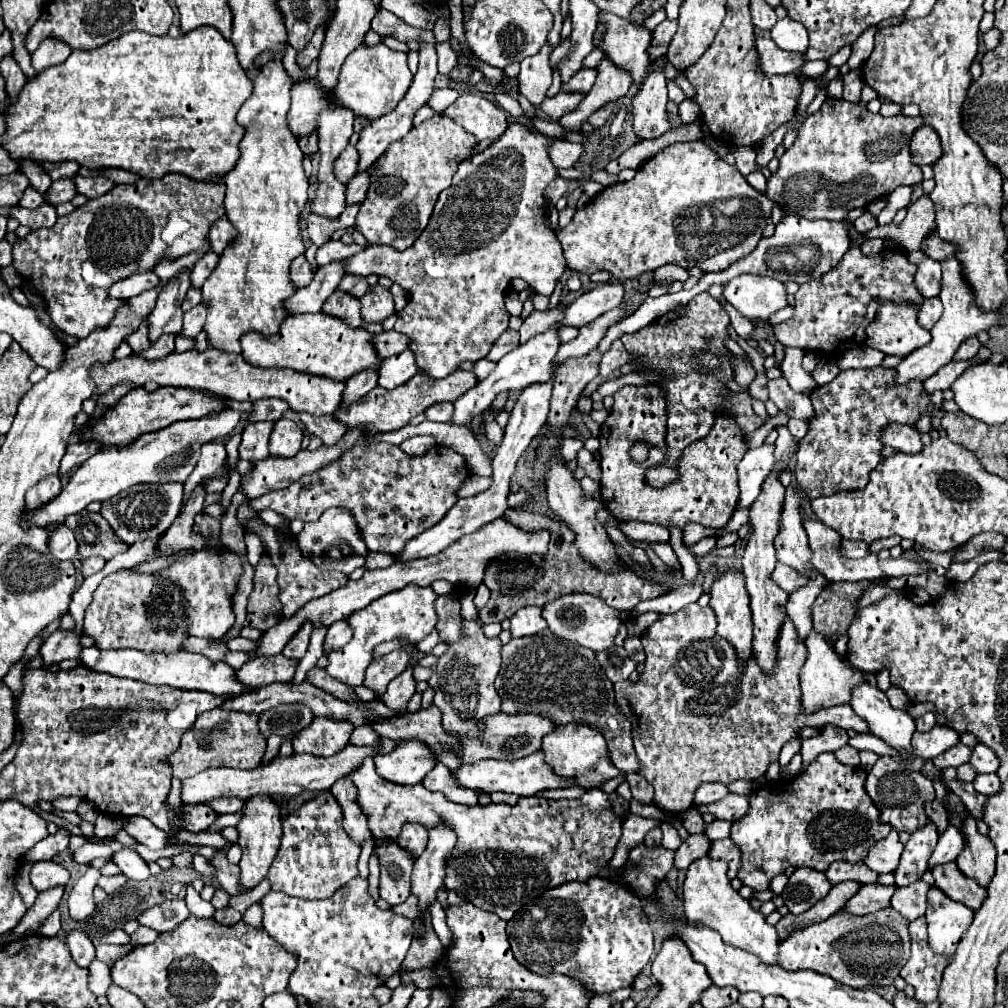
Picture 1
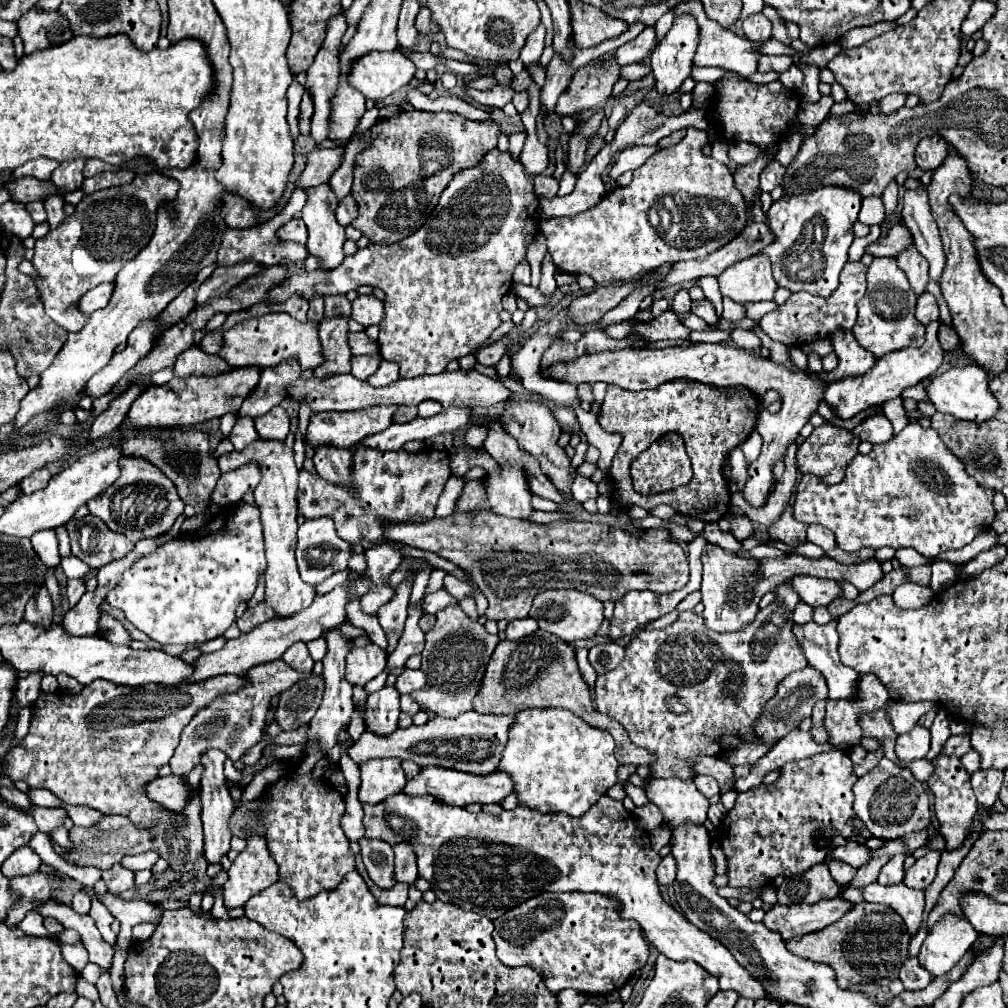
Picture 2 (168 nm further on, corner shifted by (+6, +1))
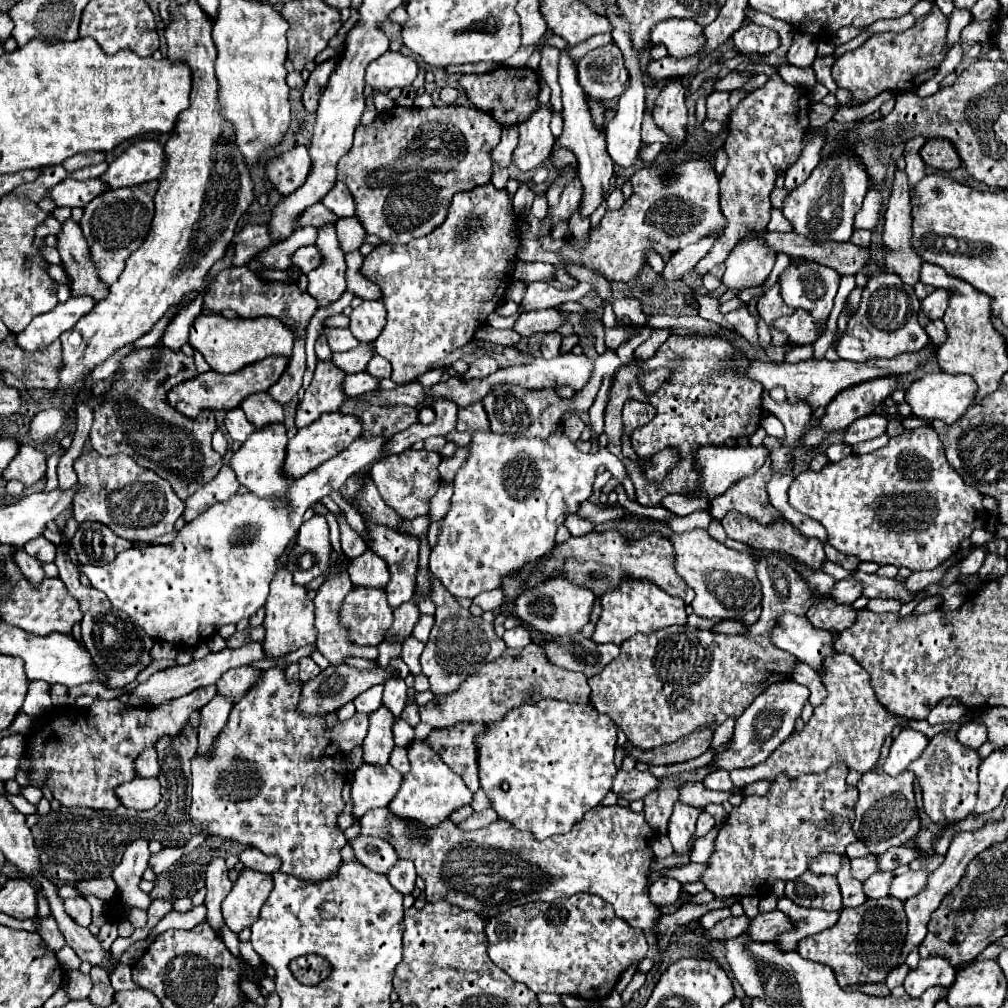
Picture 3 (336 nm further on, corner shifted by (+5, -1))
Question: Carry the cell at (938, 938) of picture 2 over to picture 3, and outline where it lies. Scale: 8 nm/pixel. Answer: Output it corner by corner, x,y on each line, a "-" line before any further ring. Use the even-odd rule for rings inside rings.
929,957
921,959
915,971
905,977
905,991
909,997
921,997
929,987
951,987
955,983
955,969
947,959

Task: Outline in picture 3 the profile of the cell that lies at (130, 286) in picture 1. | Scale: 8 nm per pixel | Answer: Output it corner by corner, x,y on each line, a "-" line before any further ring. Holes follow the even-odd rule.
71,297
65,303
59,303
53,311
37,315
17,339
17,347
23,351
37,351
59,339
61,333
69,331
83,315
93,311
95,301
91,297

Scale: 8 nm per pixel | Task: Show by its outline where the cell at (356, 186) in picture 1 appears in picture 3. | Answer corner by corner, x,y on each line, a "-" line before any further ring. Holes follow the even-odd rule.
355,217
339,219
335,223
335,229
337,229
337,239
339,239
343,253
357,251
365,241
365,229
361,227
359,219
355,219

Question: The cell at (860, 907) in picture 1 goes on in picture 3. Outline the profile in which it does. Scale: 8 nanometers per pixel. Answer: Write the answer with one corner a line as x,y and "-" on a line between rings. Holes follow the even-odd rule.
771,911
771,913
759,913
757,917
751,919
749,927
745,929
745,933
759,943
765,941
773,941
777,935
781,935
783,931
793,929
791,921
787,915
783,915
781,911

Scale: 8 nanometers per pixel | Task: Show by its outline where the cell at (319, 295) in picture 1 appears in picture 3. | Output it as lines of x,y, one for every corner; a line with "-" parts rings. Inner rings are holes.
297,339
289,365
285,369
285,373
281,375
281,379
269,389
269,395
279,401
279,403
289,403
297,391
301,389
301,379
305,373
305,339

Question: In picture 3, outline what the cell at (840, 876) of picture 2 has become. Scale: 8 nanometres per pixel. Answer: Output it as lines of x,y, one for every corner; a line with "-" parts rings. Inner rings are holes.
875,855
851,859
851,873
853,873
855,879
865,881
865,879
867,879
869,875
873,875
875,871
879,871
879,867
877,867
877,857
875,857

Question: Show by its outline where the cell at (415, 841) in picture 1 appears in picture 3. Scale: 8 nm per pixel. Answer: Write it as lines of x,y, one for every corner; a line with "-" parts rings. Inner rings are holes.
399,859
399,861
387,871
387,877
389,877
389,883
391,883
401,895
409,895
409,893
415,889
417,873
415,873
413,863
407,861
407,859

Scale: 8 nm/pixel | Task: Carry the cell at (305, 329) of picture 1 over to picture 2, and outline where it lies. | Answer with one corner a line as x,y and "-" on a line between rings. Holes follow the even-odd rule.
270,313
258,319
246,319
232,329
224,333
224,345
218,353
222,359
226,359
234,367
276,367
284,361
298,361
302,371
316,369
324,363
324,353
320,349
320,337
318,337
318,323
306,321
300,323
294,317
286,313

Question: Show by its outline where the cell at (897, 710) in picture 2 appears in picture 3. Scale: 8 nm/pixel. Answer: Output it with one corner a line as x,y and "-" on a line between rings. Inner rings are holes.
829,655
819,677
827,689
827,697
819,707
813,709
809,723
799,733
795,731
789,735
789,739
785,739
785,743
781,743
781,747
777,747
777,751
773,751
765,763
747,769
733,769
731,779
739,789
761,779
773,783
781,773
787,779
797,779
805,773
821,773
827,771
833,763
843,763
847,769
861,775
875,769
883,739
893,731
895,725
903,727
903,719
881,707
871,689
869,673
849,655

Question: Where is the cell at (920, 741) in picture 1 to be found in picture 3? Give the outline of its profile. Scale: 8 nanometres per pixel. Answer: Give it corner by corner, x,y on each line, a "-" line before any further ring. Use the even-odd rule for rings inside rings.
901,729
901,733
893,739
889,755
883,761
881,769
887,775
899,775
901,771
907,769
907,765
911,761
915,761
921,755
921,751
927,747
927,743
929,743
929,739
923,733
913,731
913,729

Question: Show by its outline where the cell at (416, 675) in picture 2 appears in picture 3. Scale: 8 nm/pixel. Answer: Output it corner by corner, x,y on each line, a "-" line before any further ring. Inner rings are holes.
389,679
385,683
385,691
383,691
383,705
395,715
399,717
403,707
407,701
407,685
403,679

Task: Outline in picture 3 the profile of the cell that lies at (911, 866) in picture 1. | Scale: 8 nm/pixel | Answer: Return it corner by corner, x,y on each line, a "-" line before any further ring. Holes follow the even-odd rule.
877,871
873,873
865,883
863,883
863,891
867,895
867,899
881,899
881,897
887,897
887,891
889,891
889,883
893,879
893,873
887,871

